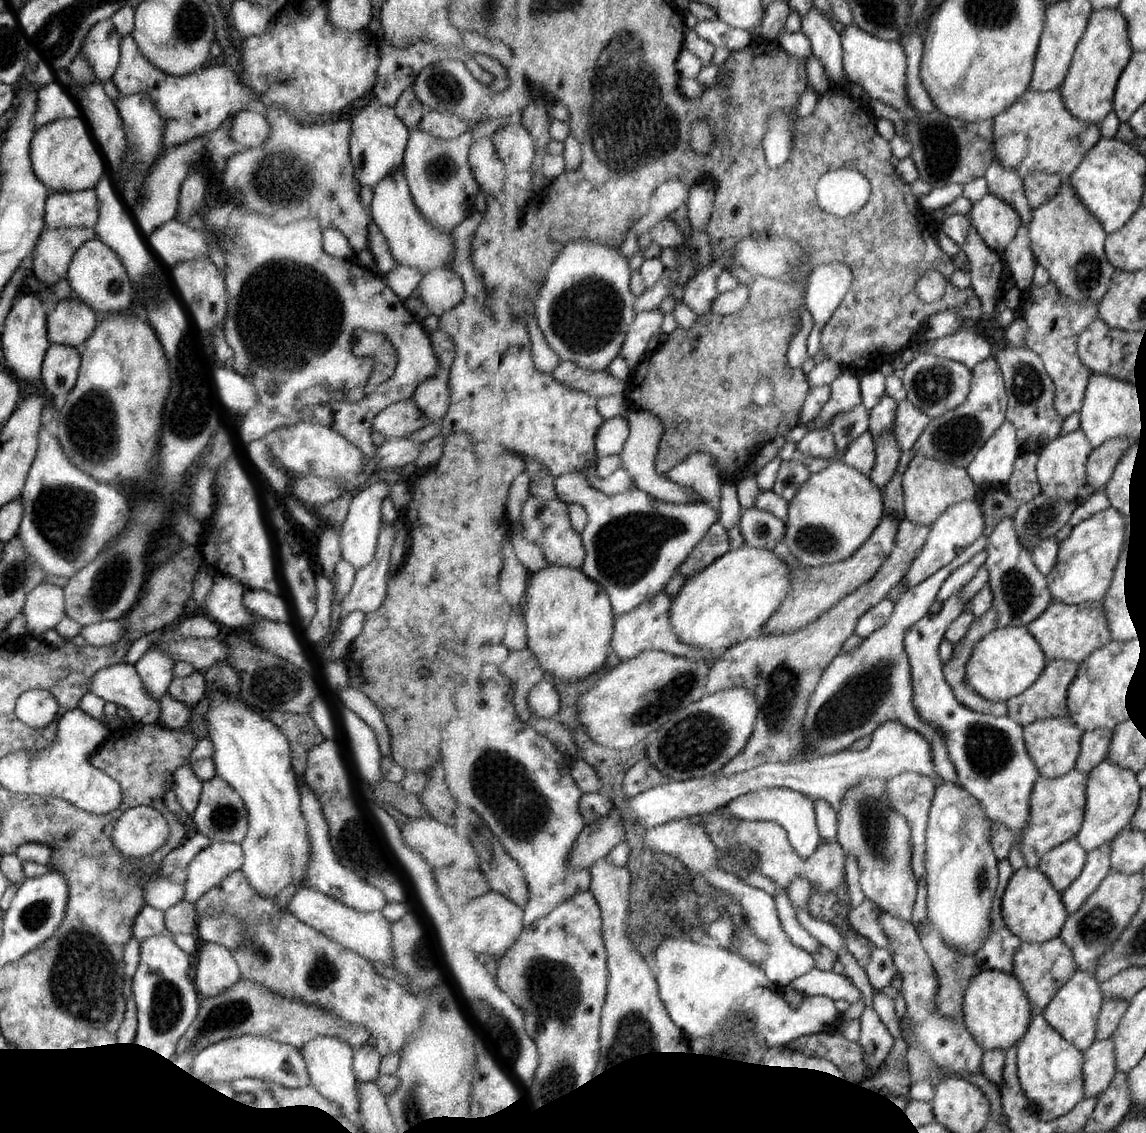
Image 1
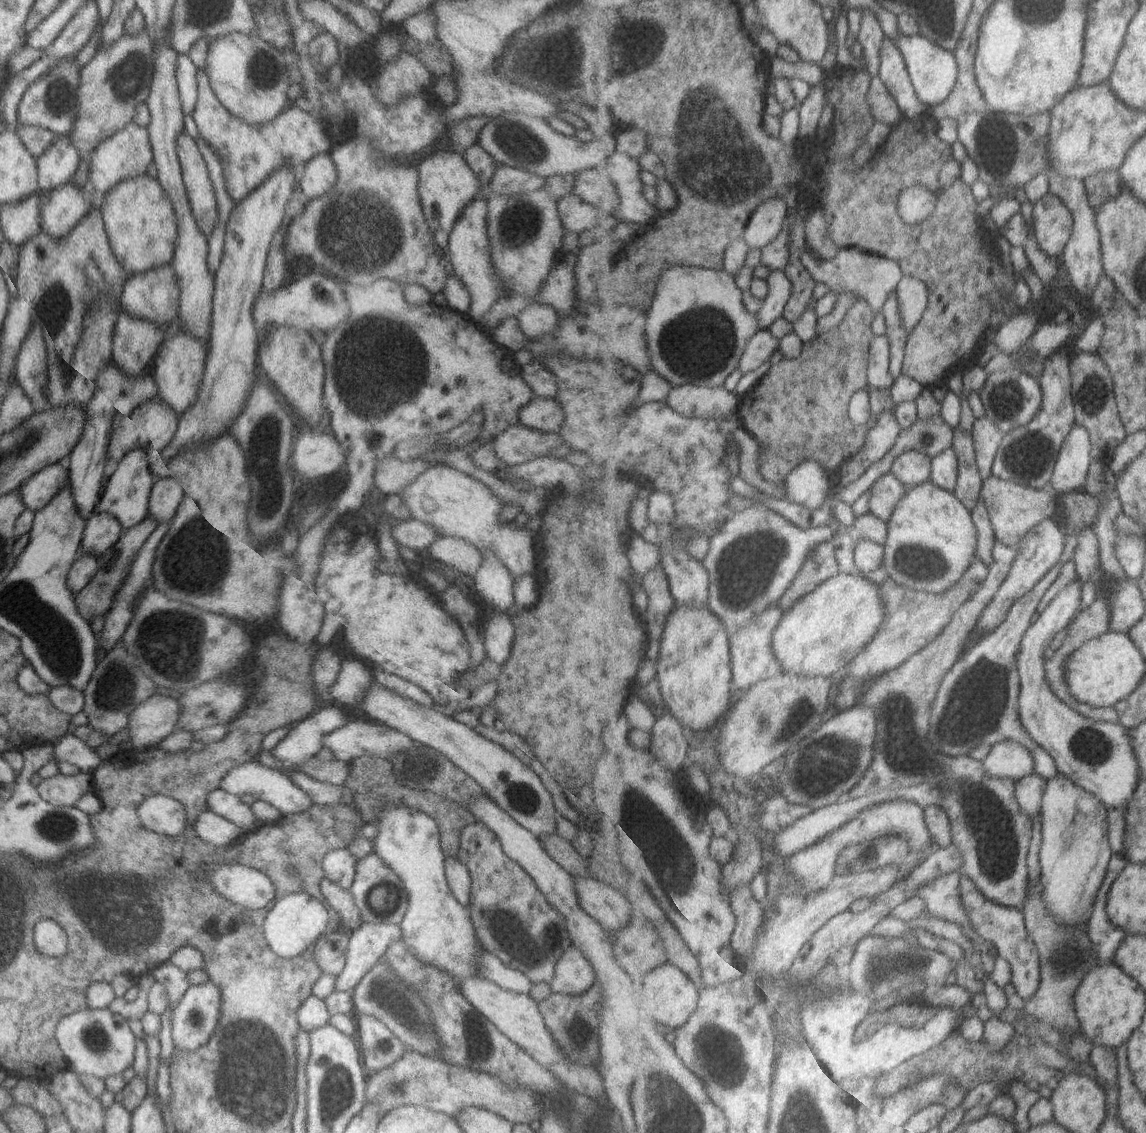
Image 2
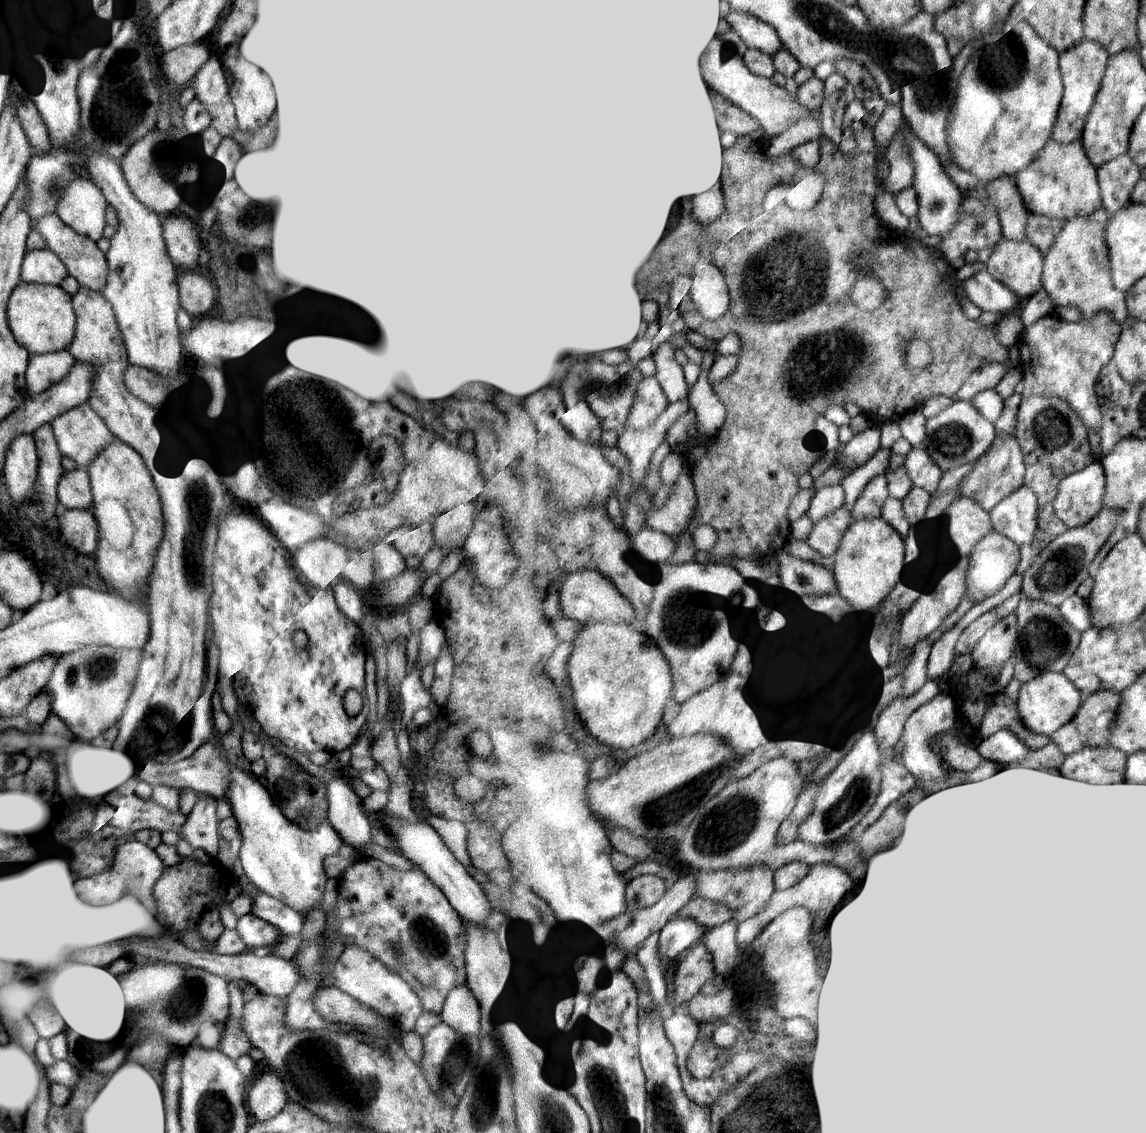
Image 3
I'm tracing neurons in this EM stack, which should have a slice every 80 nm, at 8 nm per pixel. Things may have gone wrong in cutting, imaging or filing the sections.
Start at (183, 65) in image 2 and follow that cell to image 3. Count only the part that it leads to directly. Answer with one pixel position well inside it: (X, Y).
(82, 207)

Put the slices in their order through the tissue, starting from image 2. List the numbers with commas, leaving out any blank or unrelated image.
2, 1, 3

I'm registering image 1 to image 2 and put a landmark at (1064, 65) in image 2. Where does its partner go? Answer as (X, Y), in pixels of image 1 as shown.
(1012, 75)

